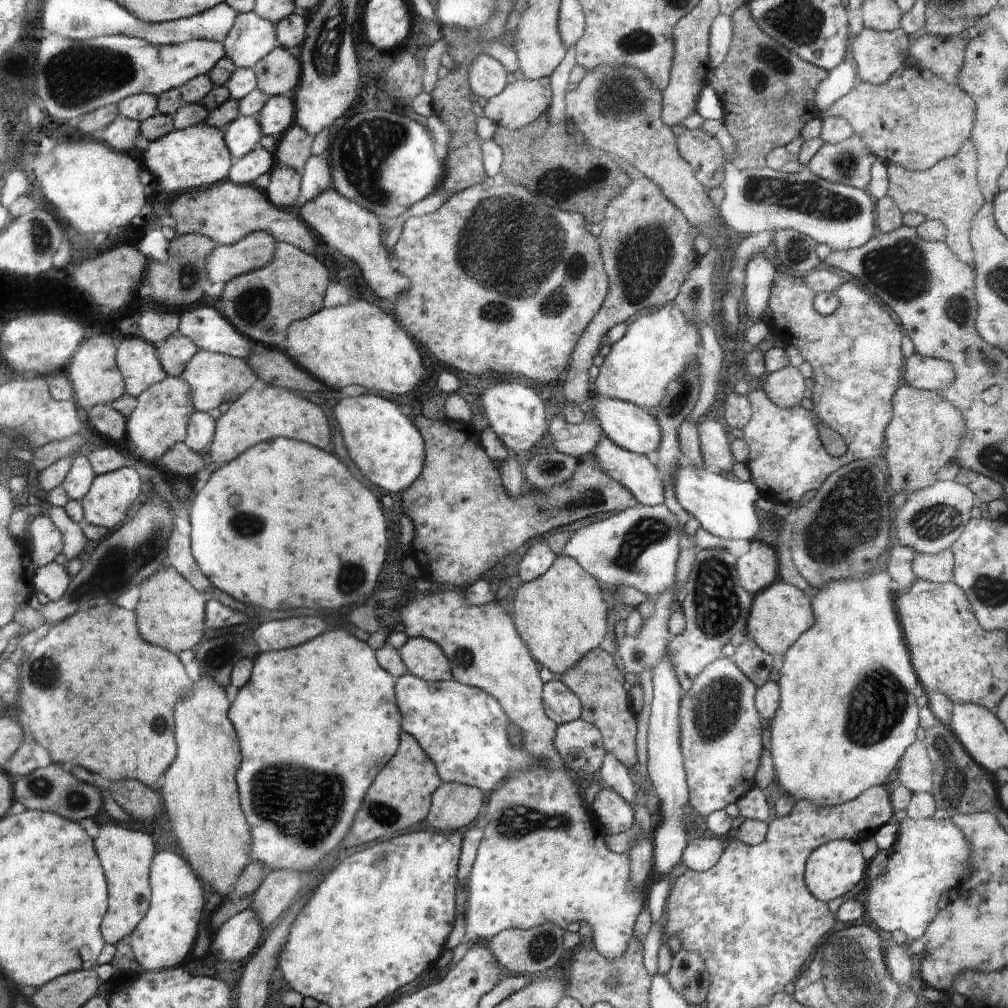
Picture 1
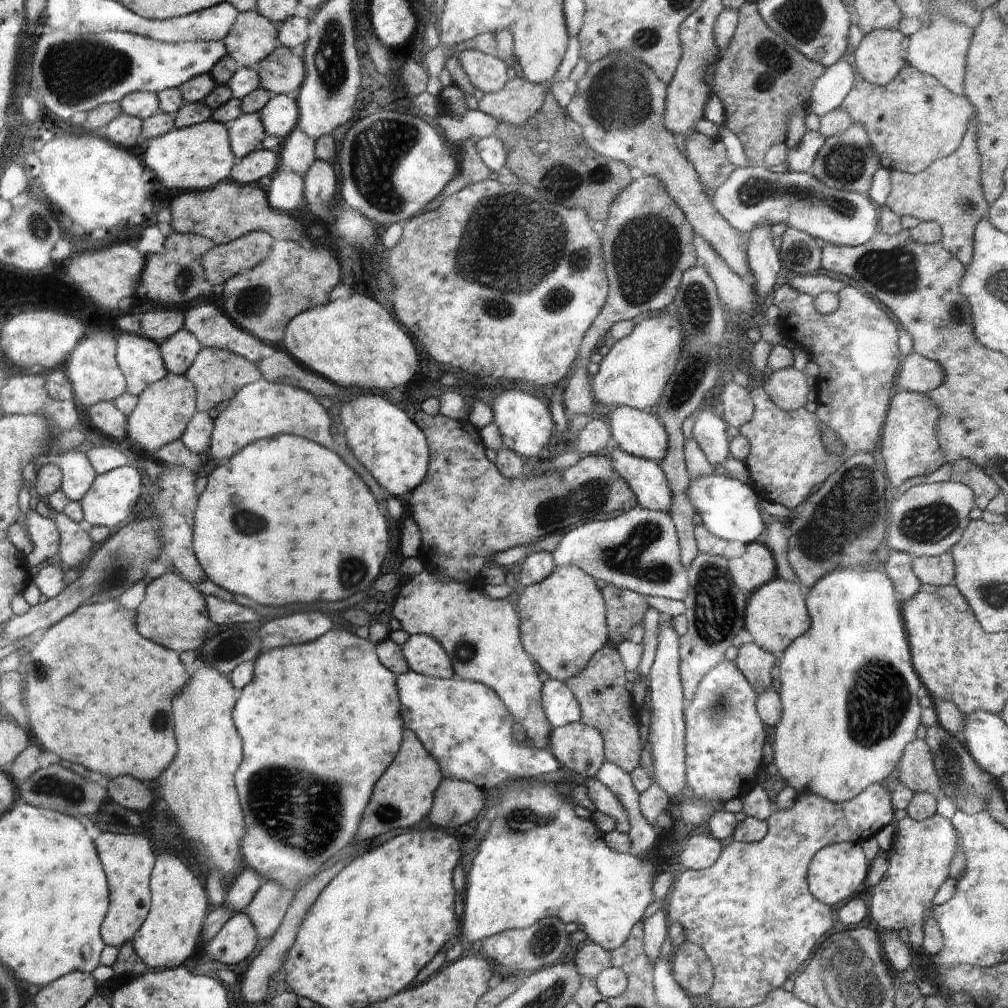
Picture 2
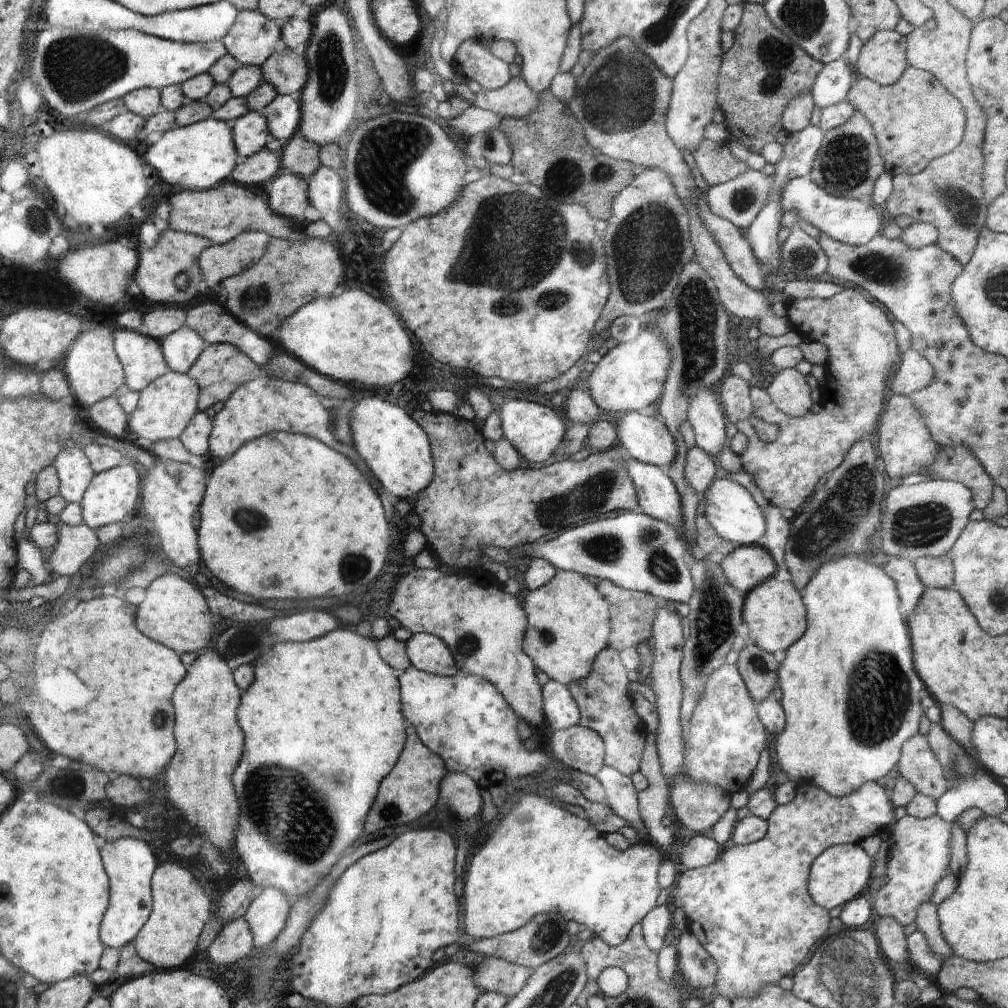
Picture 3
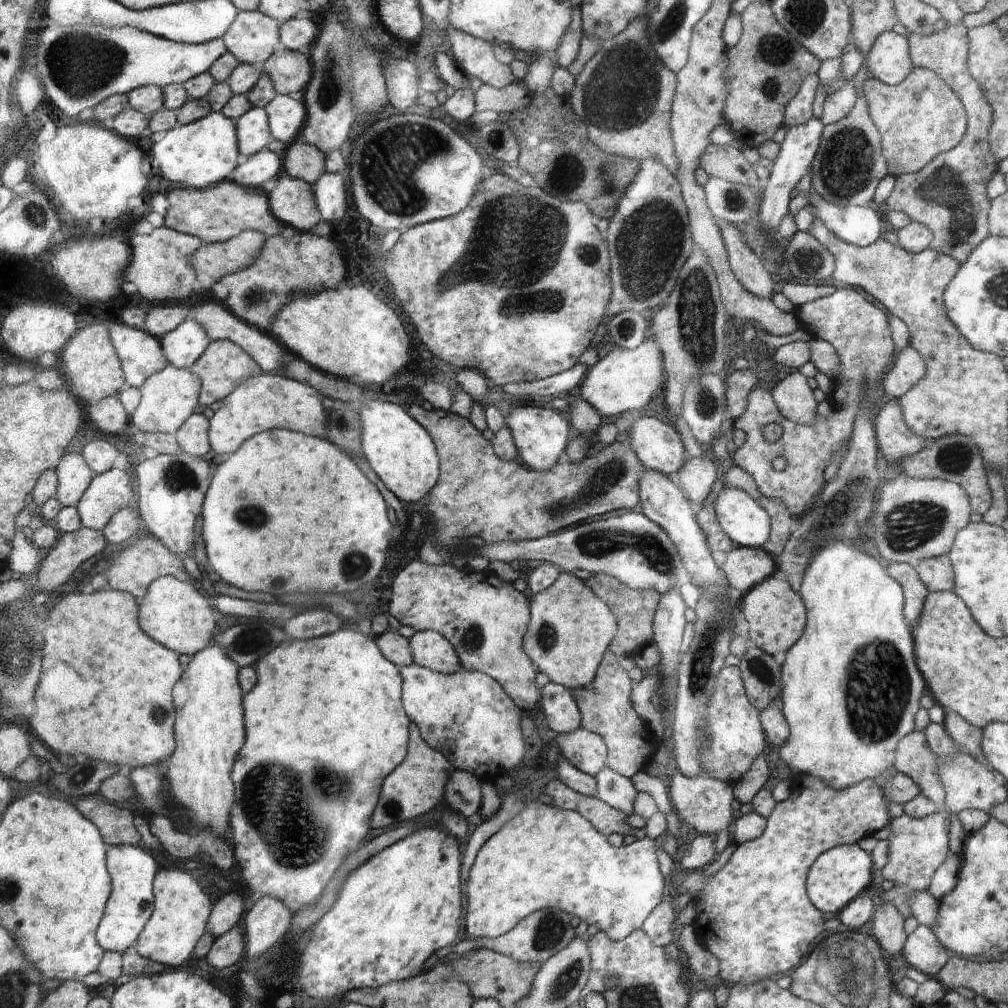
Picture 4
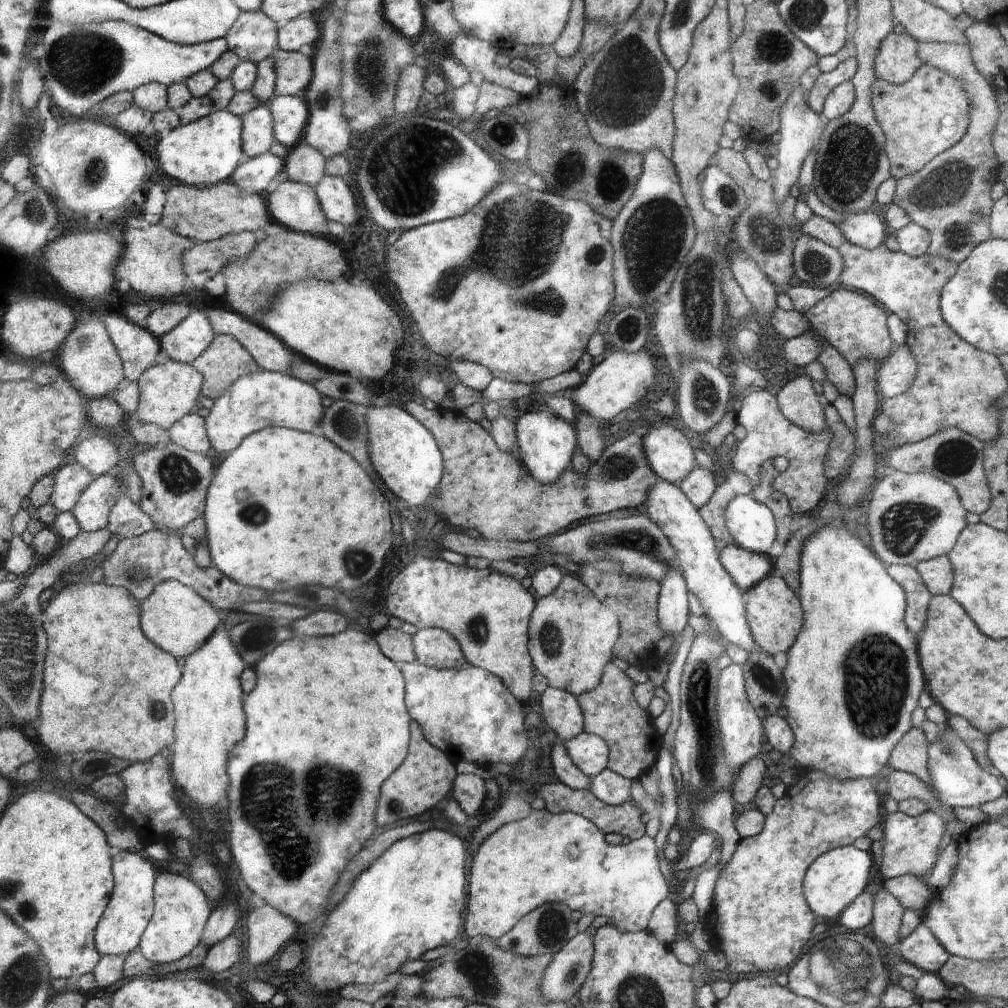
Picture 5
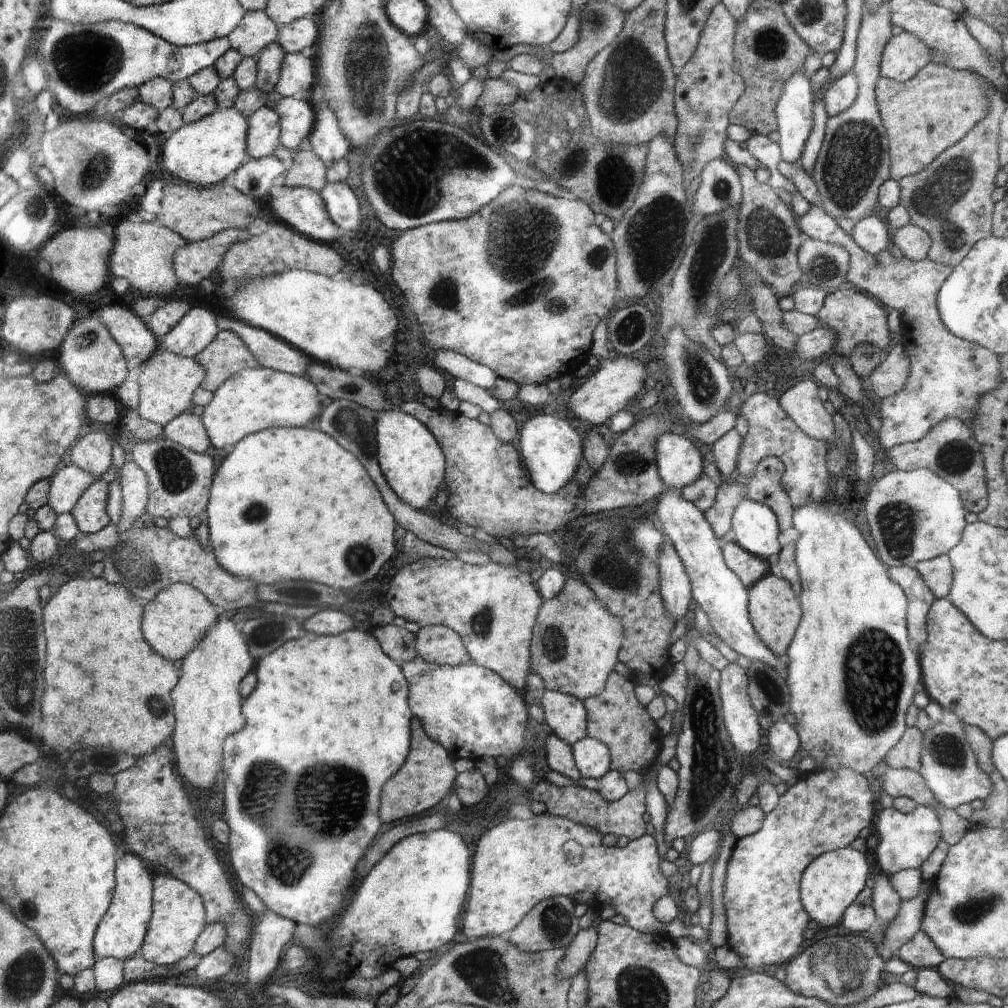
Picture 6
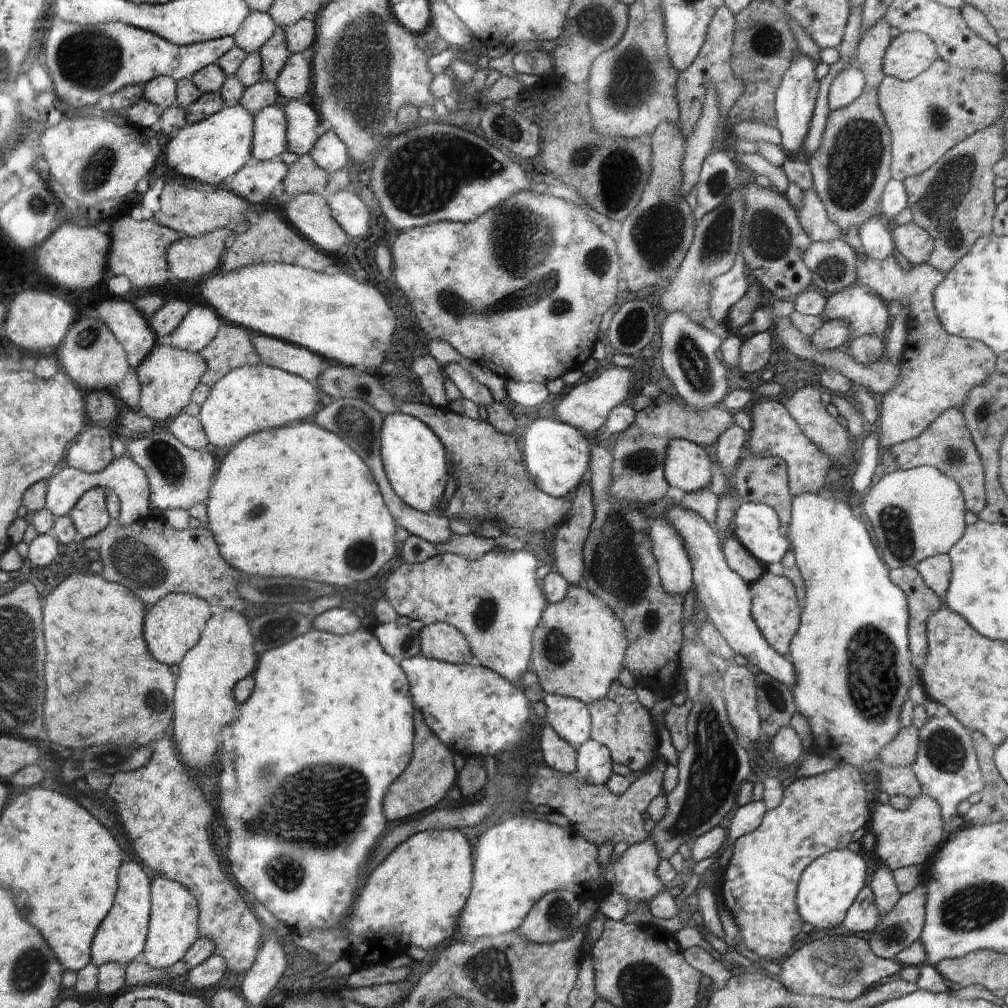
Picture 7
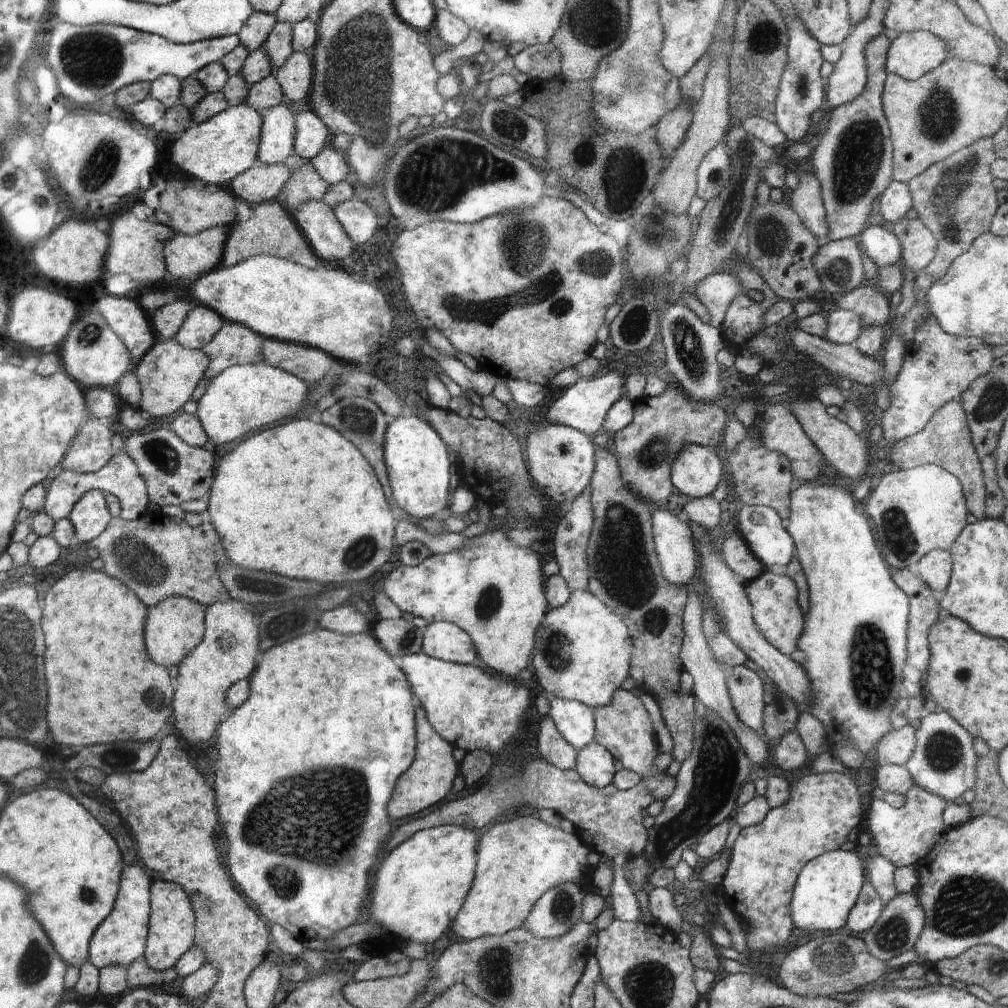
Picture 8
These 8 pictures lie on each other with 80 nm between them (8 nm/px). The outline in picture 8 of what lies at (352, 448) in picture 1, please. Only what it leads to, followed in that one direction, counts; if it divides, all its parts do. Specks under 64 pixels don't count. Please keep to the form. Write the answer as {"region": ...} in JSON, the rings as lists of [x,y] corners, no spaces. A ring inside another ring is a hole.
{"region":[[[405,412],[390,420],[384,444],[394,500],[415,519],[438,516],[450,492],[450,460],[435,428],[418,414]]]}

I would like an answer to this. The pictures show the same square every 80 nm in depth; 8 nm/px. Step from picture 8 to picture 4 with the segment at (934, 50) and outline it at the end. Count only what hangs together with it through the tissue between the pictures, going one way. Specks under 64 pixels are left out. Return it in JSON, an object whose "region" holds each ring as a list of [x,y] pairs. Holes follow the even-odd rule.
{"region":[[[888,31],[878,38],[870,53],[866,54],[863,66],[870,70],[871,78],[887,85],[900,85],[915,69],[911,58],[910,37]]]}

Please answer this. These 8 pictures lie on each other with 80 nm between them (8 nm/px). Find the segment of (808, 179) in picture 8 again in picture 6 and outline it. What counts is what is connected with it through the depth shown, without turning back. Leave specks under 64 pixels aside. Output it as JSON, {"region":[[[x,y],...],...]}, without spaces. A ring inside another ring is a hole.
{"region":[[[811,206],[808,213],[797,218],[796,224],[802,234],[807,237],[845,248],[849,254],[848,272],[845,280],[853,284],[856,289],[874,297],[884,306],[898,310],[902,325],[910,324],[912,332],[902,332],[902,342],[911,364],[906,386],[880,402],[881,426],[878,428],[878,436],[883,448],[889,450],[902,443],[915,443],[926,437],[936,425],[950,417],[960,419],[970,427],[970,423],[973,422],[973,417],[979,409],[981,398],[987,392],[1000,386],[1001,364],[999,355],[994,351],[988,350],[978,343],[961,339],[944,326],[942,315],[937,306],[937,294],[943,282],[951,276],[953,267],[934,262],[928,256],[919,261],[911,261],[902,255],[895,257],[888,248],[877,255],[868,254],[868,251],[858,246],[853,238],[840,228],[835,218],[831,217],[823,207]]]}

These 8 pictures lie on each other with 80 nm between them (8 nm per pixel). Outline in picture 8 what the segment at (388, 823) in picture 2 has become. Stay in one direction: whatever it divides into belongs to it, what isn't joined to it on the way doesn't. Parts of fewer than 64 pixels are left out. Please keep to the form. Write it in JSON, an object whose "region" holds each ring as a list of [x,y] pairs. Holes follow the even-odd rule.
{"region":[[[422,705],[416,708],[416,742],[418,742],[416,744],[416,758],[410,764],[410,768],[398,778],[394,794],[388,801],[388,810],[392,810],[392,818],[396,820],[414,816],[414,814],[422,812],[424,808],[438,804],[450,792],[452,782],[458,776],[458,766],[452,758],[452,746],[431,725]]]}

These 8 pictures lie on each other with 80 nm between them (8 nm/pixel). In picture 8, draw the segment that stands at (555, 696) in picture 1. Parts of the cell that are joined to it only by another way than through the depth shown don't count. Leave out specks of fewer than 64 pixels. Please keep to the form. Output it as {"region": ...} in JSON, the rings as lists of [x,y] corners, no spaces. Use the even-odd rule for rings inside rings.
{"region":[[[549,696],[548,715],[557,731],[577,751],[595,740],[596,722],[594,710],[583,702]]]}

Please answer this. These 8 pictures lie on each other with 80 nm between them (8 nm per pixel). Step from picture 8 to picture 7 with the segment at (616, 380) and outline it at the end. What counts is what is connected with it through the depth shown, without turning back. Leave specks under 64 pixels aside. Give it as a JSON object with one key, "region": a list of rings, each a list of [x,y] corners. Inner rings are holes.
{"region":[[[608,366],[598,372],[587,376],[582,382],[571,387],[555,406],[555,415],[558,420],[580,427],[589,434],[597,434],[598,428],[607,422],[608,412],[612,412],[620,404],[624,404],[624,398],[630,392],[630,382],[634,374],[628,367]]]}

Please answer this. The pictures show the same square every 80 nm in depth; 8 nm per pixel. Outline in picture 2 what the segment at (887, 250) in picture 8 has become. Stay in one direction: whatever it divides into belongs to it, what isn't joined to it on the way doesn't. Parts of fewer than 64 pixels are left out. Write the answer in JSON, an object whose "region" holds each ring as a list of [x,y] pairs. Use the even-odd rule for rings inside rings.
{"region":[[[736,166],[722,186],[711,193],[715,209],[744,237],[757,226],[782,222],[815,239],[847,247],[863,245],[877,233],[876,208],[868,196],[833,189],[807,172],[777,173],[764,166]]]}

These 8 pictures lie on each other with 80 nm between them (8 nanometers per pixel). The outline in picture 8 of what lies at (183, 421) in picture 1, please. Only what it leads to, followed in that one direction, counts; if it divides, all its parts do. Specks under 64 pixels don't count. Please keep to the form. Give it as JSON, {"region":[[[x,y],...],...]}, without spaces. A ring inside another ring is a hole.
{"region":[[[174,339],[157,342],[156,346],[137,363],[137,377],[141,386],[140,409],[147,417],[164,418],[180,411],[192,398],[194,388],[206,374],[211,359],[201,349],[188,349]]]}

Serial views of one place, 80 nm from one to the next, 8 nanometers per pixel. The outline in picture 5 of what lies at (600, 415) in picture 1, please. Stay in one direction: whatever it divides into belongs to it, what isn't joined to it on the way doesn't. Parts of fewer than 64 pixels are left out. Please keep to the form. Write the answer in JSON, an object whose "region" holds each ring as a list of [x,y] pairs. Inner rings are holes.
{"region":[[[668,424],[645,427],[643,451],[656,476],[673,483],[684,480],[696,466],[686,436]]]}

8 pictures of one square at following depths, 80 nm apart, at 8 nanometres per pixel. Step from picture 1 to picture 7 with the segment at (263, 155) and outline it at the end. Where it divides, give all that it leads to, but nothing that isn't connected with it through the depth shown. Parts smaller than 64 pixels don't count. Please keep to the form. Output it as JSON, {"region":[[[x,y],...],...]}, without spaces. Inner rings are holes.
{"region":[[[252,156],[244,168],[230,177],[226,185],[236,194],[247,198],[248,202],[260,204],[272,196],[274,188],[286,177],[286,172],[288,168],[280,158],[261,161]]]}

